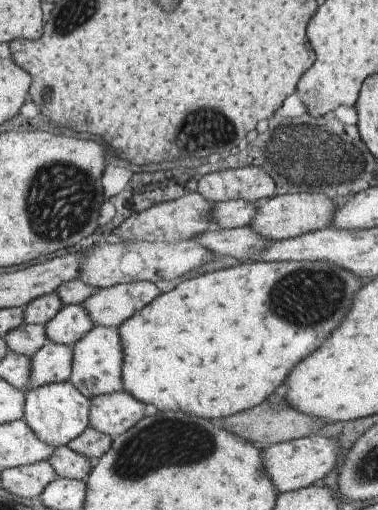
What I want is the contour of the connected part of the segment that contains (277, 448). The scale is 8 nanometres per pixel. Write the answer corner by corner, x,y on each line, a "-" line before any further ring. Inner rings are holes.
313,434
298,440
277,442
262,450
264,466
272,484
280,494
294,492
324,480
336,467
340,447
339,441
330,434
325,437

